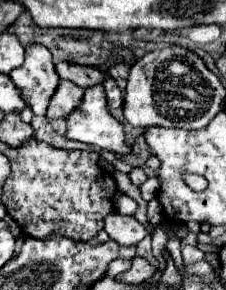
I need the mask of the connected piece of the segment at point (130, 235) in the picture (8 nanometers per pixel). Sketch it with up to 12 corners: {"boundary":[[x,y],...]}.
{"boundary":[[117,211],[105,231],[119,245],[137,245],[147,235],[135,217]]}

